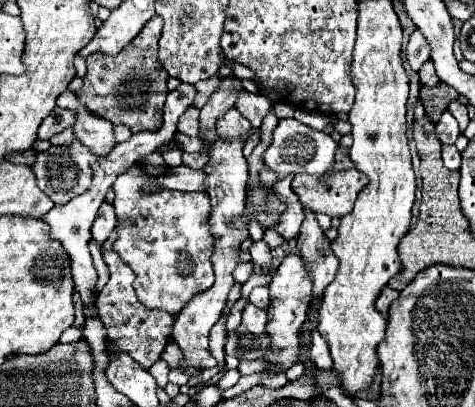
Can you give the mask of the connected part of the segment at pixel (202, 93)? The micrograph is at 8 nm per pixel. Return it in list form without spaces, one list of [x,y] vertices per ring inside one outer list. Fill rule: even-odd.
[[[212,76],[212,78],[208,78],[208,80],[198,82],[198,84],[196,84],[196,98],[194,98],[192,106],[194,106],[194,108],[202,108],[202,106],[206,104],[206,100],[210,98],[210,94],[218,88],[218,84],[220,84],[220,78],[218,78],[218,76]]]

